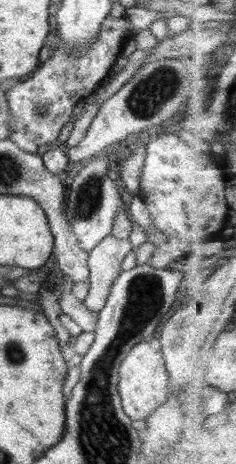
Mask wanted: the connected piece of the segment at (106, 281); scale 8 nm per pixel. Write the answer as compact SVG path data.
M108 235L88 253L90 287L83 302L91 311L99 312L106 304L109 288L115 284L121 271L121 263L133 247L129 238Z

